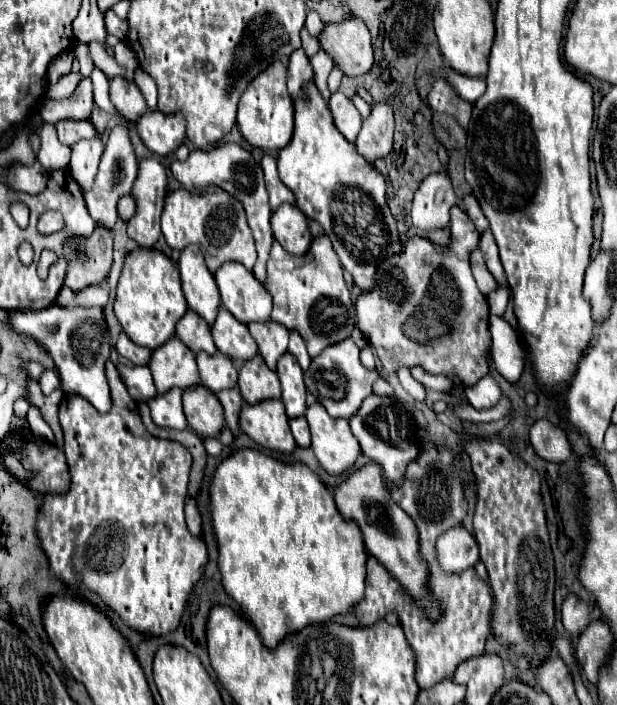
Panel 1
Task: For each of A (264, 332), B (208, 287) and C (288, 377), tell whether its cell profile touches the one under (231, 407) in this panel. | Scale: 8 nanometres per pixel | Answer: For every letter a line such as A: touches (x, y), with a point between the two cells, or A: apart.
A: apart
B: apart
C: apart

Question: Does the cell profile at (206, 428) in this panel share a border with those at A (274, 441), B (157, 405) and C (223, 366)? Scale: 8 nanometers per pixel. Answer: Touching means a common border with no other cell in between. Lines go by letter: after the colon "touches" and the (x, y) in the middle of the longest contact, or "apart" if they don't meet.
A: apart
B: touches (182, 408)
C: touches (208, 388)

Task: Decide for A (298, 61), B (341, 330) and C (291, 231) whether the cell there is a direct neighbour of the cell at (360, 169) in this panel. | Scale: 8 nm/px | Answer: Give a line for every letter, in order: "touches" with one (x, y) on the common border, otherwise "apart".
A: touches (303, 89)
B: touches (334, 250)
C: touches (301, 211)

